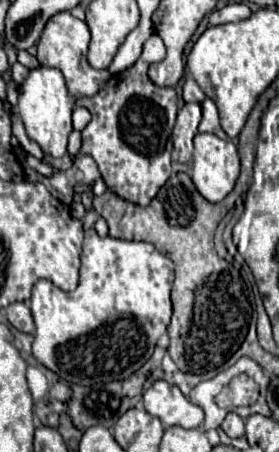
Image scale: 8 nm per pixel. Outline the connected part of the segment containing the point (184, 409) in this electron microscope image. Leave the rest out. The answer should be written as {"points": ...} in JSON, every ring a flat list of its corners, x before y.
{"points":[[163,379,155,381,143,395,145,409,153,417,159,417,165,427,179,425,183,429,195,429,203,423,203,409,191,403,177,385]]}

